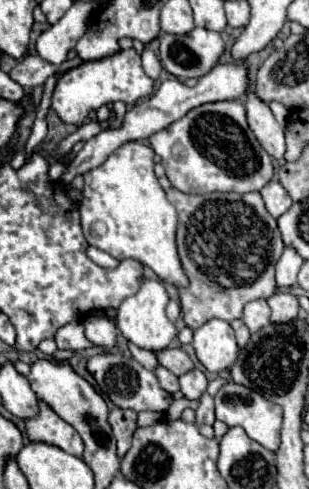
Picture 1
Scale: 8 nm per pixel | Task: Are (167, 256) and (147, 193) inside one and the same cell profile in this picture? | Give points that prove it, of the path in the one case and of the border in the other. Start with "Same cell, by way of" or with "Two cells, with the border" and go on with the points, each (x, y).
Same cell, by way of (152, 224)

